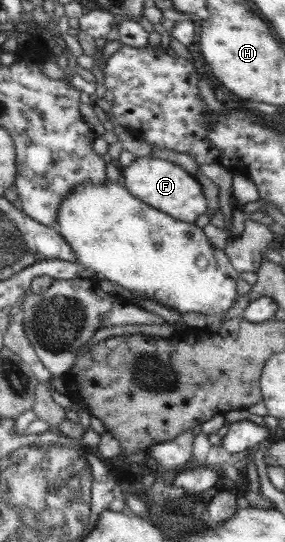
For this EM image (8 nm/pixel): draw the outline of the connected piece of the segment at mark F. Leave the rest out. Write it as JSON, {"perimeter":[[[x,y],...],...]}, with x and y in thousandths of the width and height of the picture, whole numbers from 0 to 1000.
{"perimeter":[[[537,288],[484,290],[449,308],[425,310],[421,336],[467,363],[628,408],[684,411],[698,397],[737,393],[709,341],[618,301]]]}

